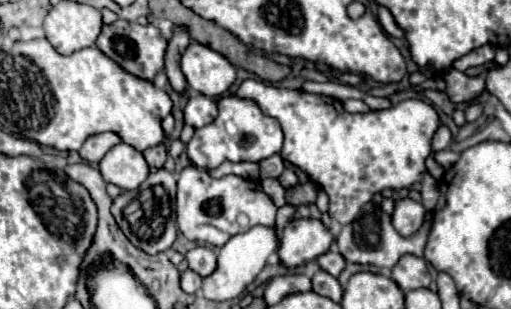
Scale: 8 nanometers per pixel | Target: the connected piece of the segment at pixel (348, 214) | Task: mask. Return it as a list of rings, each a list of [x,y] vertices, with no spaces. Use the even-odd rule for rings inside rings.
[[[252,78],[240,84],[236,96],[252,98],[262,108],[264,114],[274,116],[280,122],[284,130],[284,148],[280,156],[288,160],[290,164],[302,168],[330,196],[328,214],[342,226],[352,222],[358,216],[360,208],[366,202],[370,202],[376,192],[382,192],[384,188],[392,188],[392,190],[410,188],[422,180],[422,172],[426,170],[424,160],[432,154],[430,142],[432,142],[434,132],[440,126],[440,118],[436,110],[424,100],[404,100],[386,110],[350,114],[342,108],[342,102],[336,98],[308,94],[304,90],[276,88],[276,86],[270,86],[260,80],[252,80]]]

